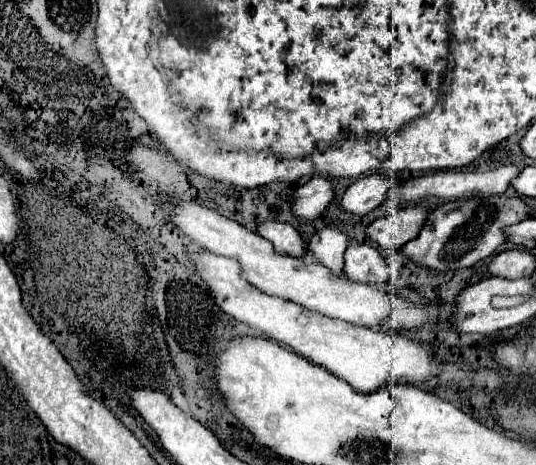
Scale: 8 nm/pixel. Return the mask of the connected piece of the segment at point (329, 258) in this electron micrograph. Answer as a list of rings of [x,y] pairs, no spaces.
[[[326,226],[326,228],[322,228],[322,232],[318,232],[318,234],[314,234],[310,238],[308,252],[310,252],[310,256],[316,262],[324,264],[336,276],[340,276],[342,274],[342,266],[344,266],[346,246],[348,246],[346,236],[338,228]]]

